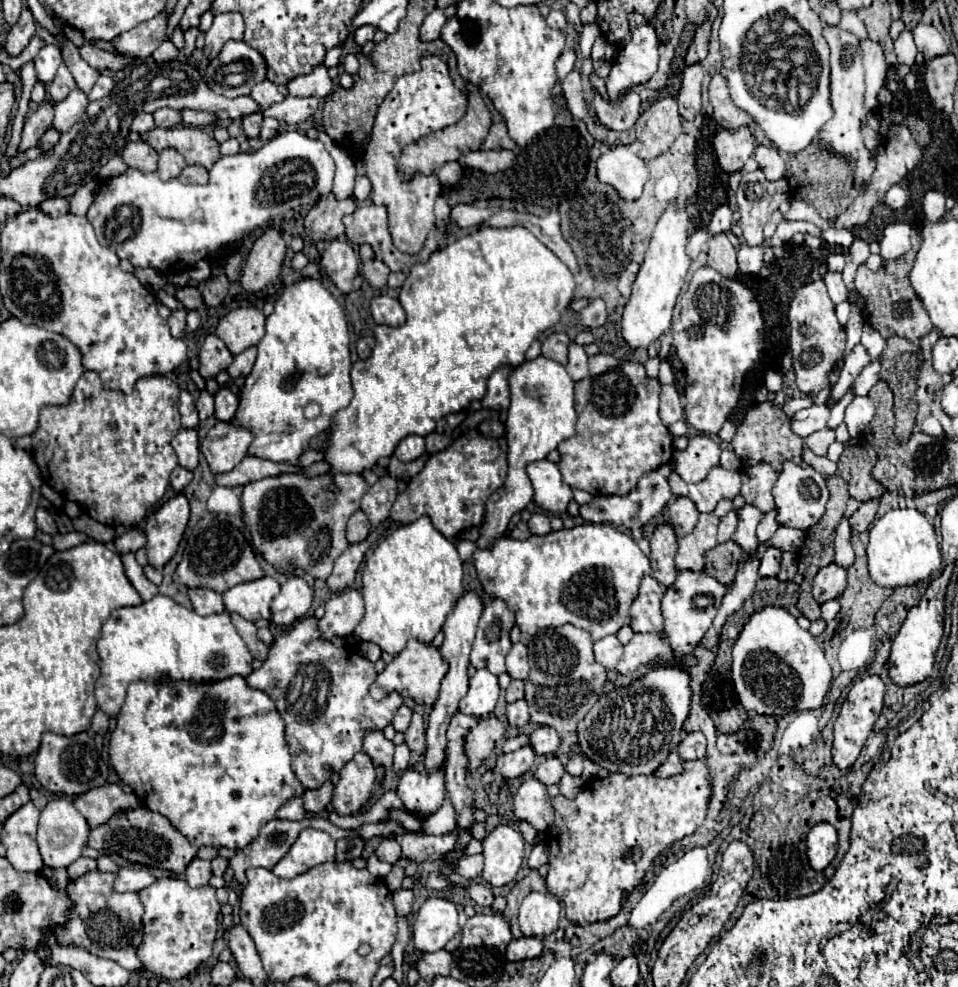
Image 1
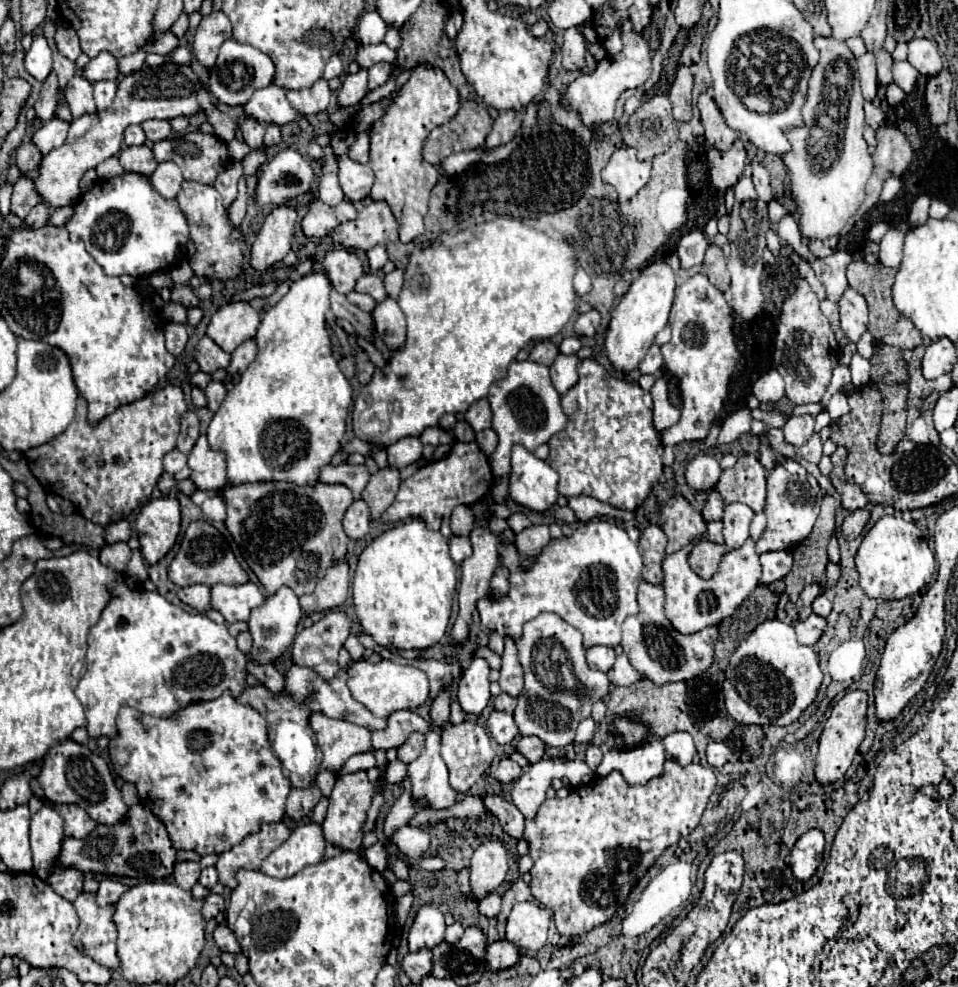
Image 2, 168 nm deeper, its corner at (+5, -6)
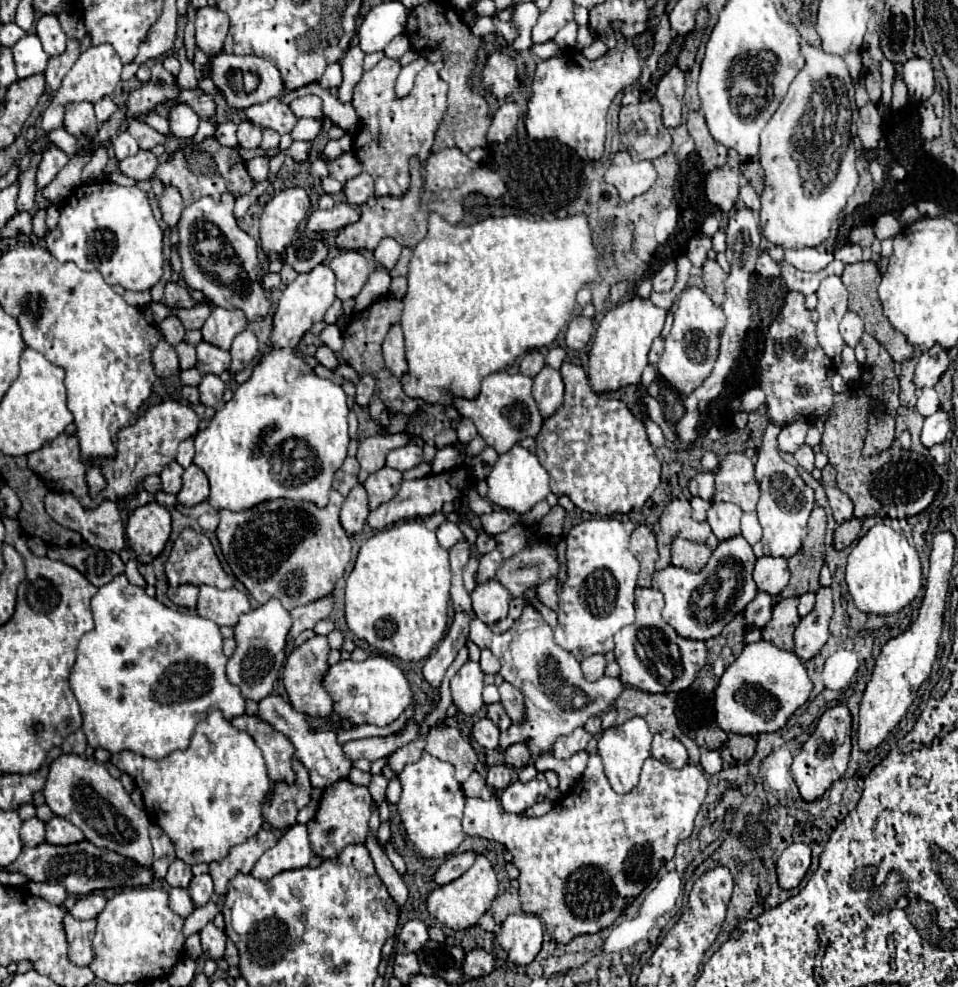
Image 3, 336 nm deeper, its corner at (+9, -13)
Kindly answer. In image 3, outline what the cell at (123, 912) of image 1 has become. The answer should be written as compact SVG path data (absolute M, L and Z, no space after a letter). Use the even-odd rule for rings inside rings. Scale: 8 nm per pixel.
M70 913L64 917L64 927L68 933L68 957L74 965L84 965L88 967L94 959L94 949L92 949L92 939L96 933L96 919L76 919Z

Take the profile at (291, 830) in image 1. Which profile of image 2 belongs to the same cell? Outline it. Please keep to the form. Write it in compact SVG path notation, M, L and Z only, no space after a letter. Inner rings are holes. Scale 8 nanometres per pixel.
M264 824L258 834L246 836L238 846L230 848L228 852L222 852L216 862L220 884L228 888L236 888L236 872L240 868L248 870L260 870L260 864L264 858L276 850L286 838L290 836L290 830L286 824Z

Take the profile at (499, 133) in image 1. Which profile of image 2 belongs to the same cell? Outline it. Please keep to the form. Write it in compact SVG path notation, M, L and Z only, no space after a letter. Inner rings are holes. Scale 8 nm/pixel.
M516 110L500 112L498 118L494 120L492 132L486 138L486 148L496 148L496 146L502 146L502 144L508 144L514 138L516 130L520 128L522 118L524 118L524 110L520 110L520 112L516 112Z

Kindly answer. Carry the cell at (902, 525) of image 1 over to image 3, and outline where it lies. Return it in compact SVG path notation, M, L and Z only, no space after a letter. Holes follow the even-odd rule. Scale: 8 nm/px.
M876 523L852 549L846 565L848 591L868 615L890 615L906 607L922 589L922 565L916 547L886 523Z

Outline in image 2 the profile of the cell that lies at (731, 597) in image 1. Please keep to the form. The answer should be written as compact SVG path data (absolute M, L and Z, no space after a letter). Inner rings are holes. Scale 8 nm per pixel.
M640 582L638 588L638 604L640 612L636 616L626 618L622 624L622 642L624 654L630 658L630 664L654 684L662 686L662 682L686 682L700 676L706 668L710 668L714 658L714 644L718 640L718 628L708 626L696 634L682 636L664 614L664 588L660 584Z

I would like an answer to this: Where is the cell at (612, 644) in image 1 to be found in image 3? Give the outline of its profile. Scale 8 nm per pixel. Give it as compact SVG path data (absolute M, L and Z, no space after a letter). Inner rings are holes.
M592 655L582 661L582 673L588 681L598 681L604 675L604 669L606 669L604 655Z

